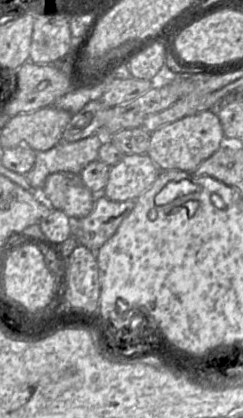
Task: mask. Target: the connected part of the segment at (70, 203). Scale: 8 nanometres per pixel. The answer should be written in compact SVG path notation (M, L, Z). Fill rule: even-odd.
M57 172L44 183L44 201L53 209L62 211L71 220L80 220L94 209L96 196L79 174Z

